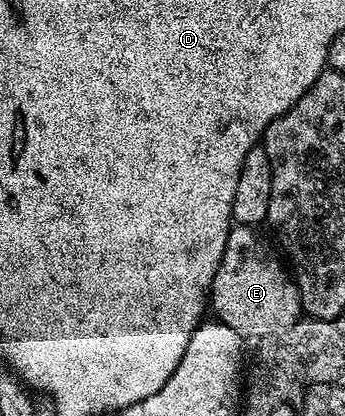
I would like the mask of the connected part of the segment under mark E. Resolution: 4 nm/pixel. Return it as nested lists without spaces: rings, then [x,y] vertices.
[[[250,226],[231,227],[224,246],[224,258],[214,275],[208,297],[209,307],[221,323],[236,330],[242,337],[261,338],[286,332],[303,315],[298,286],[283,261],[266,249],[266,244]]]

